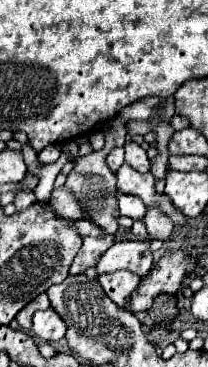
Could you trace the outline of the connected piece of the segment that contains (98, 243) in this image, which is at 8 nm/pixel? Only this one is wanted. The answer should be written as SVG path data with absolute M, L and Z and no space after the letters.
M99 235L99 237L83 237L83 245L79 249L79 253L75 255L75 261L71 263L71 273L83 273L85 269L93 267L97 263L97 259L113 245L113 235Z

